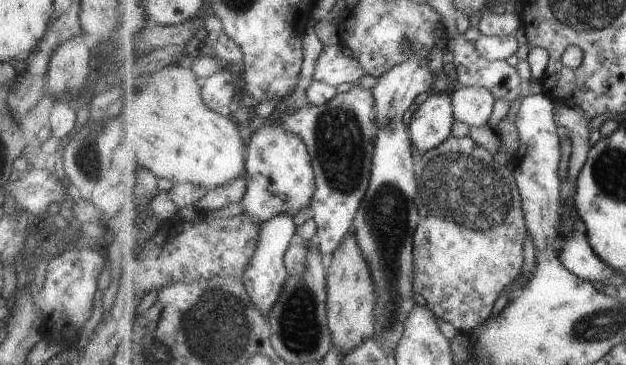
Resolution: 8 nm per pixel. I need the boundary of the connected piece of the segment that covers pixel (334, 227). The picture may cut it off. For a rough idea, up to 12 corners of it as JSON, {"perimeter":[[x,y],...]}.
{"perimeter":[[358,83],[274,123],[302,135],[332,255],[370,191],[380,132]]}

